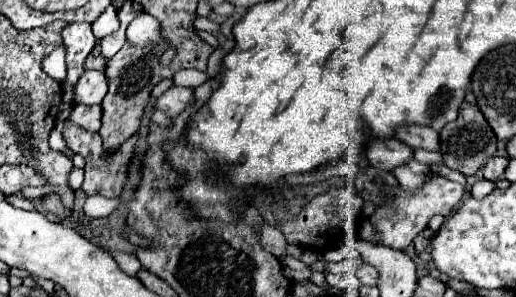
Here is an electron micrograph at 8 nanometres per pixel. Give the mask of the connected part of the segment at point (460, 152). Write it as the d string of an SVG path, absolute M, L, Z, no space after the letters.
M463 102L459 118L455 122L447 124L439 132L439 136L441 136L441 148L439 148L439 152L443 154L445 164L451 170L463 172L465 176L473 176L497 152L497 136L495 136L495 132L491 132L491 126L487 124L483 112L479 112L479 108L475 104L469 104L469 102Z

